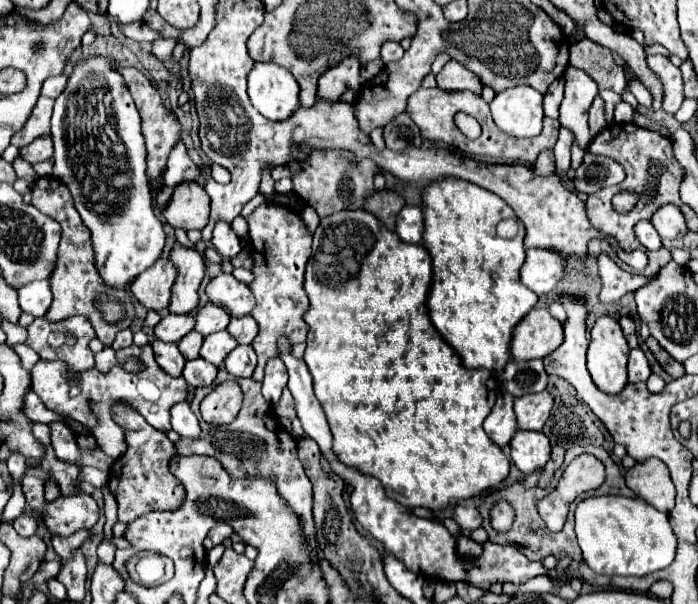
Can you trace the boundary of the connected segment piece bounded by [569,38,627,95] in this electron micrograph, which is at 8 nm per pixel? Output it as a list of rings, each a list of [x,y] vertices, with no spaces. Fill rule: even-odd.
[[[589,38],[571,48],[569,62],[571,66],[585,70],[600,90],[612,90],[621,95],[627,86],[625,70],[615,64],[611,50],[591,42]]]

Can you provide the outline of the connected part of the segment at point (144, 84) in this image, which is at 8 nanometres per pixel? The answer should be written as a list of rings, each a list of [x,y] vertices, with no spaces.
[[[121,68],[119,72],[123,72],[127,88],[129,88],[131,96],[135,100],[135,106],[141,112],[141,118],[143,118],[143,136],[145,136],[145,144],[147,144],[147,166],[149,166],[147,174],[149,174],[149,178],[153,182],[163,172],[163,168],[167,164],[167,158],[169,158],[169,152],[171,152],[173,144],[179,140],[181,124],[177,120],[177,116],[163,106],[159,92],[153,88],[153,84],[139,70],[135,70],[135,68]]]

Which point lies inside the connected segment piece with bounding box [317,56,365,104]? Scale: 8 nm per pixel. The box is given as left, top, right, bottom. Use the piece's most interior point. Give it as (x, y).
(335, 81)

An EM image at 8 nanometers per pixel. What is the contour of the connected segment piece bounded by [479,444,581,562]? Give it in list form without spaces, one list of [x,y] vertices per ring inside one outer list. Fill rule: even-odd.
[[[576,444],[567,449],[563,465],[555,472],[548,488],[539,488],[539,486],[527,488],[527,486],[523,486],[523,482],[515,482],[515,484],[505,486],[505,488],[491,490],[491,492],[485,496],[485,500],[479,504],[479,514],[481,514],[481,518],[483,518],[483,524],[481,524],[481,526],[483,526],[485,532],[489,534],[489,540],[495,542],[495,544],[509,544],[509,546],[517,548],[519,552],[523,552],[529,560],[543,560],[545,556],[553,554],[553,556],[557,556],[559,560],[561,560],[561,558],[567,558],[567,556],[573,556],[577,562],[581,562],[581,548],[579,548],[579,544],[577,544],[577,538],[574,531],[574,513],[578,501],[575,500],[572,503],[565,523],[565,528],[559,532],[551,532],[551,530],[543,524],[539,512],[535,512],[535,500],[543,498],[547,492],[552,492],[556,488],[559,478],[562,476],[566,466],[579,453],[581,453],[581,451],[580,448],[577,450]],[[495,500],[507,500],[509,504],[515,504],[517,518],[515,518],[515,522],[513,522],[513,528],[511,528],[507,534],[499,534],[499,532],[495,532],[495,530],[491,528],[491,522],[489,522],[489,510],[491,510],[491,504],[493,504]]]

